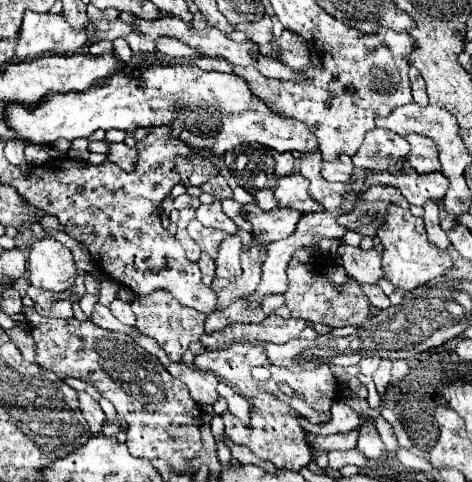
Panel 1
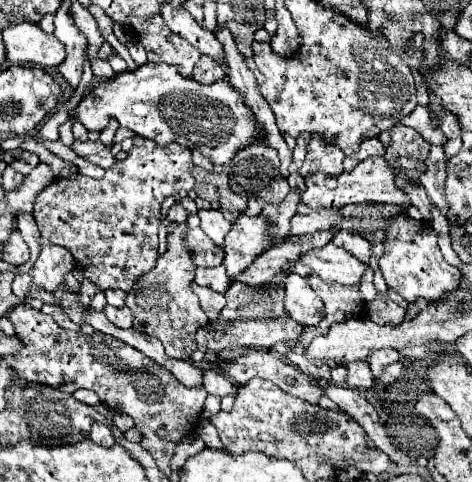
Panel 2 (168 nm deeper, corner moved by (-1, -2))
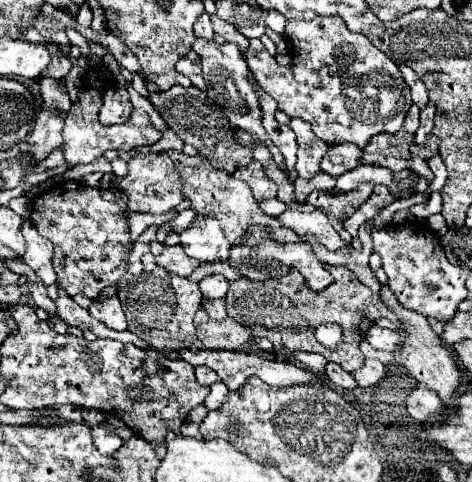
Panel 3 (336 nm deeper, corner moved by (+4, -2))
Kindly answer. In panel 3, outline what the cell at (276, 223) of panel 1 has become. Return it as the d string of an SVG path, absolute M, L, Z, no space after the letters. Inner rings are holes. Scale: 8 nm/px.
M371 182L364 183L361 187L351 191L351 194L329 194L315 190L309 194L307 202L315 208L331 210L337 220L347 220L371 195Z

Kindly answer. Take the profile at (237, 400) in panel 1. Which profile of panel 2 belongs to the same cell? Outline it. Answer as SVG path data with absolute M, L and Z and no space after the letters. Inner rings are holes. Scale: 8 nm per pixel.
M218 370L204 372L204 390L216 396L236 396L238 394L238 388Z

